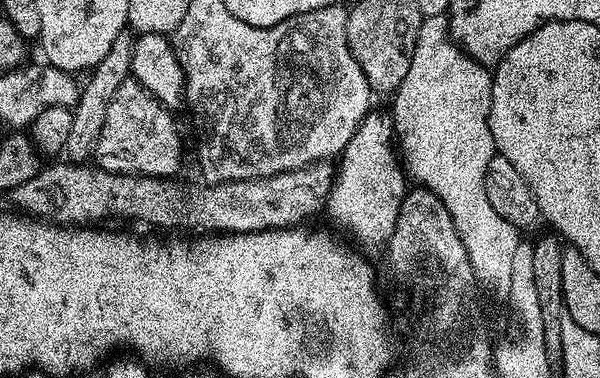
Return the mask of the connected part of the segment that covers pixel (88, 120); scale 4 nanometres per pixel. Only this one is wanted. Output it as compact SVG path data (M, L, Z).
M125 29L118 33L118 41L110 45L110 53L98 61L98 65L92 68L87 76L88 84L85 82L80 89L80 96L75 107L72 108L74 121L70 125L70 134L66 136L66 145L62 155L69 163L83 164L93 158L96 150L96 142L102 133L102 125L106 125L106 113L110 109L110 97L118 93L118 85L126 81L132 74L132 45L134 35L131 30Z

